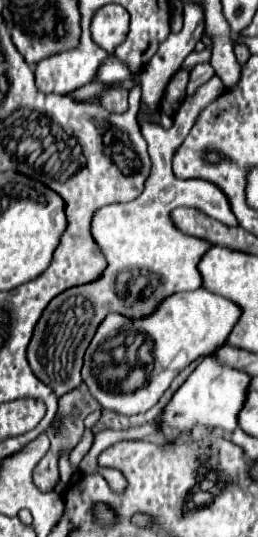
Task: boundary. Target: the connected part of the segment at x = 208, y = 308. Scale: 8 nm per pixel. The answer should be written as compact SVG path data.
M198 288L192 292L178 292L178 294L172 294L170 298L164 298L160 302L158 310L154 310L154 314L148 314L146 318L130 320L122 314L108 314L102 320L102 324L98 326L98 332L94 335L85 352L81 370L82 380L86 384L84 376L88 376L88 374L90 374L90 378L94 378L94 374L92 374L93 356L106 338L114 338L120 330L146 332L154 340L154 368L148 374L146 384L132 394L114 394L114 392L104 392L102 388L92 390L92 394L96 396L96 400L100 400L100 404L104 408L110 408L110 410L120 412L120 414L146 412L160 400L160 396L170 388L172 380L188 364L192 364L198 358L210 356L214 350L218 350L218 346L226 344L226 338L228 338L228 334L234 328L238 318L240 318L240 308L234 302L230 302L222 296L216 296L204 288Z

